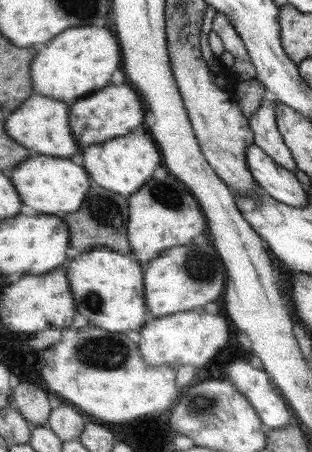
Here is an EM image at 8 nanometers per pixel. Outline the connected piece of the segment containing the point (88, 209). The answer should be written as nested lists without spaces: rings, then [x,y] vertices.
[[[93,183],[93,189],[89,189],[89,197],[85,199],[85,209],[65,215],[62,220],[68,225],[69,233],[73,237],[73,248],[80,252],[103,247],[116,250],[117,253],[127,255],[132,253],[128,240],[127,197],[123,195],[111,193]]]

